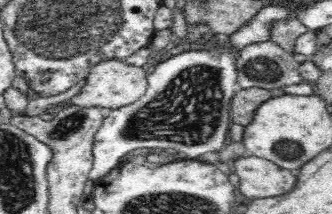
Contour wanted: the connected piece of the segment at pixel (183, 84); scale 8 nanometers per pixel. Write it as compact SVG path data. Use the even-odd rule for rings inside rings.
M219 46L210 51L185 51L153 67L148 73L149 89L145 95L134 104L106 112L105 119L94 133L90 147L92 155L91 179L100 180L103 176L111 173L118 167L119 158L140 147L173 149L173 151L177 151L176 153L186 153L191 159L205 155L205 153L223 151L227 145L225 139L229 135L228 130L231 125L229 123L230 104L239 90L235 61L231 49Z

